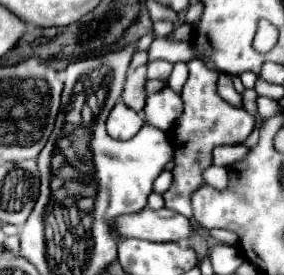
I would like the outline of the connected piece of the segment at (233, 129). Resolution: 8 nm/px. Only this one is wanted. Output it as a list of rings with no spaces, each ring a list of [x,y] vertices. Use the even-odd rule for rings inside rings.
[[[191,59],[187,63],[187,67],[189,67],[189,79],[181,93],[185,111],[173,129],[173,139],[175,139],[173,177],[175,177],[175,181],[169,187],[169,191],[163,193],[163,199],[165,199],[167,209],[173,209],[173,211],[185,215],[187,219],[191,219],[193,217],[191,193],[199,185],[203,185],[201,173],[203,173],[203,169],[207,169],[211,165],[211,151],[219,145],[243,143],[251,135],[257,119],[255,119],[255,115],[247,113],[243,107],[233,107],[219,97],[219,93],[217,93],[219,73],[209,69],[201,59]]]

